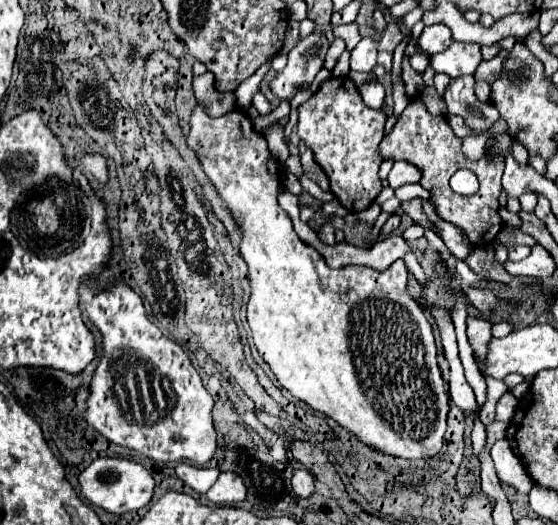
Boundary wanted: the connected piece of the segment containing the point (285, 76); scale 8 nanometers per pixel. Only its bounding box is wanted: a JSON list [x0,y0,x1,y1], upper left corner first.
[269,33,329,101]

